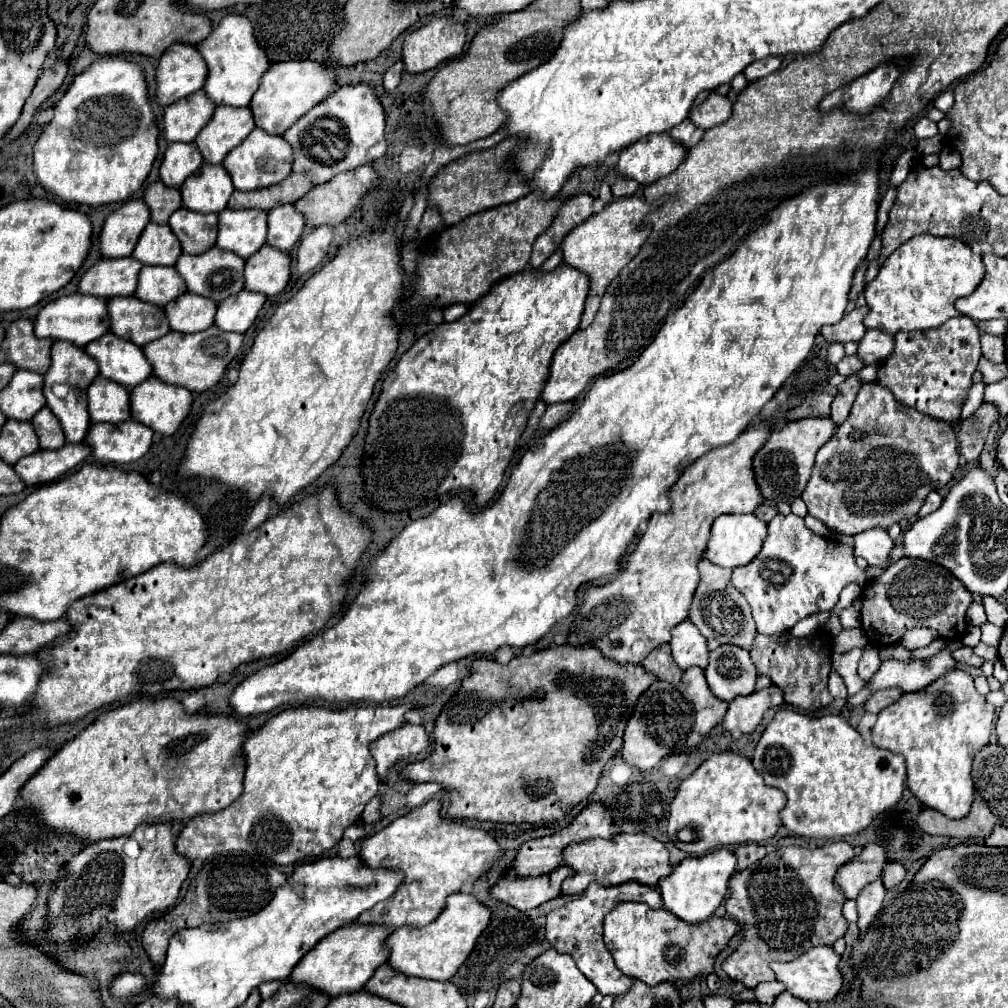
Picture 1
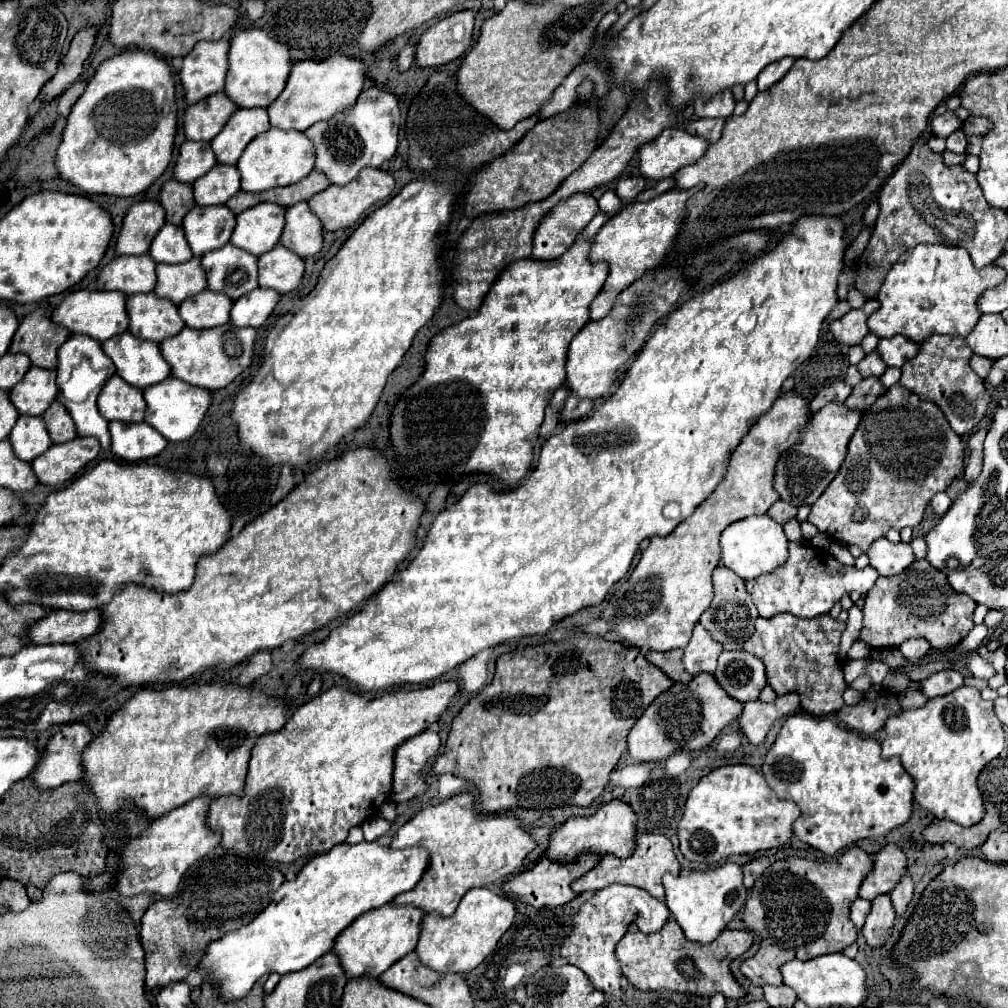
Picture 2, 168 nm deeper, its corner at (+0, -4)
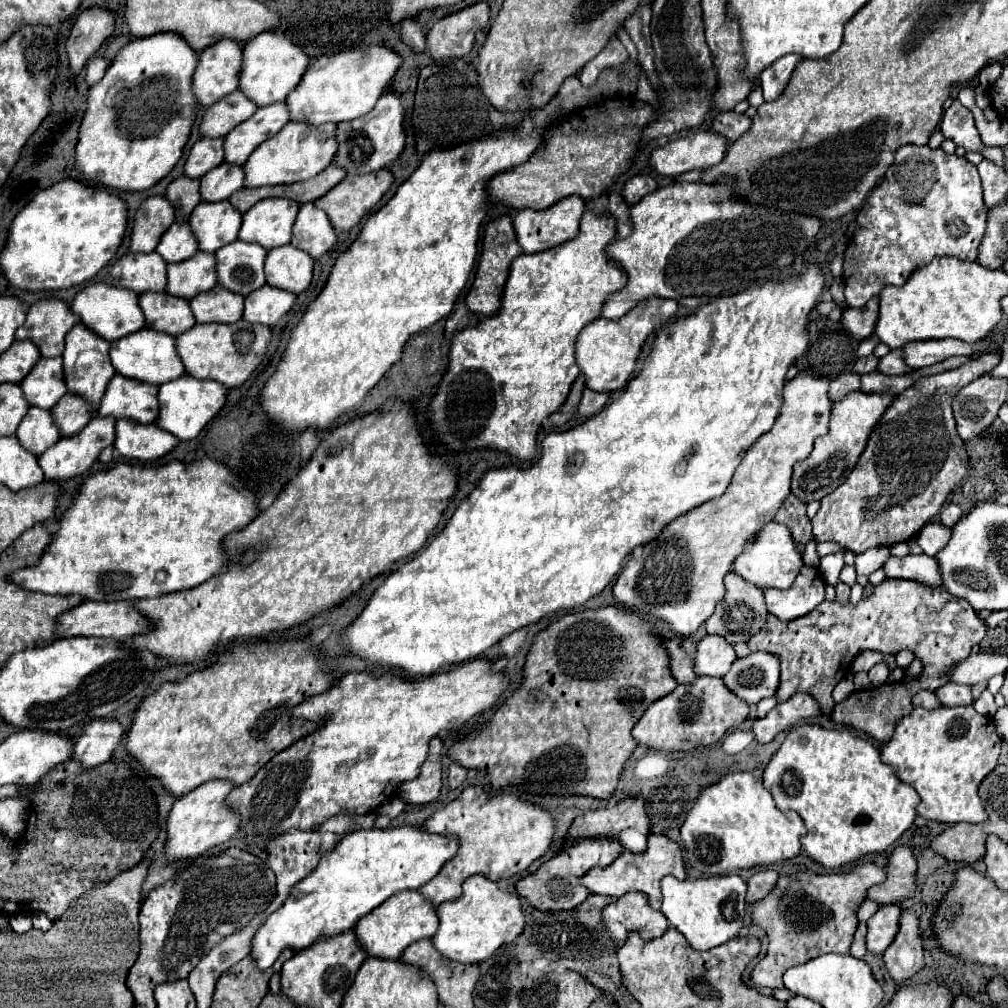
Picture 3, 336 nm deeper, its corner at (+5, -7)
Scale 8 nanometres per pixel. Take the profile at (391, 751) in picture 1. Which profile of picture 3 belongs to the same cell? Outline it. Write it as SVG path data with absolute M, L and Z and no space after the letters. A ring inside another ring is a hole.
M439 737L429 743L429 757L421 767L421 773L415 781L399 785L399 797L407 803L429 803L435 801L443 787L443 765L441 765L443 741Z

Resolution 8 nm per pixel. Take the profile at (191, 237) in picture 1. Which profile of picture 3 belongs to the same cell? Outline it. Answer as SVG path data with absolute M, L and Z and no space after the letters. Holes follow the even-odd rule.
M227 199L215 203L201 201L191 213L189 225L199 241L199 249L213 253L237 239L241 219L243 215Z

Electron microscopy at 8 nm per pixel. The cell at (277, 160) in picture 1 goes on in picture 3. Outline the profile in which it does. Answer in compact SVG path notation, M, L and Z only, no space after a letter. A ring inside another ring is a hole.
M293 121L287 123L287 127L283 127L283 131L279 131L279 135L275 135L275 139L267 139L267 143L263 143L263 147L259 147L259 151L255 151L255 155L251 155L251 159L247 159L247 163L243 165L245 187L289 185L289 183L297 183L297 181L305 181L305 179L315 177L317 173L327 169L331 165L331 161L335 159L335 153L339 149L335 131L337 131L335 123L323 123L321 127L309 125L309 123L293 123Z

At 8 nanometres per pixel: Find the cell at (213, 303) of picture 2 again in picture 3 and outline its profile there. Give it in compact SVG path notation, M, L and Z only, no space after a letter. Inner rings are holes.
M215 285L211 291L193 297L191 309L197 323L235 323L243 315L243 301L243 295Z

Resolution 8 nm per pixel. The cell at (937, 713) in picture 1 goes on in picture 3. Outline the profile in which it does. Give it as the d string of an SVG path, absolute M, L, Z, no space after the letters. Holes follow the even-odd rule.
M937 707L937 709L913 709L895 727L891 741L883 743L881 759L895 769L895 775L909 783L921 797L917 813L931 821L941 823L983 823L987 811L979 797L981 781L997 767L997 753L1001 753L1001 737L995 733L995 725L989 717L979 715L973 707Z

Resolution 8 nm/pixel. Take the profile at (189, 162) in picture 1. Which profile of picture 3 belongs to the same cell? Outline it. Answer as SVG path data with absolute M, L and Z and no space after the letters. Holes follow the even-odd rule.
M199 139L187 157L185 175L187 177L203 177L207 171L225 161L223 139Z

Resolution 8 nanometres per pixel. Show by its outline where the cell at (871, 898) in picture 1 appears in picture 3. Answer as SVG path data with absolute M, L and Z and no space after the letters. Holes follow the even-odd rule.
M883 905L869 921L869 933L867 933L867 949L873 953L883 953L895 939L899 931L899 917L901 907L899 905Z

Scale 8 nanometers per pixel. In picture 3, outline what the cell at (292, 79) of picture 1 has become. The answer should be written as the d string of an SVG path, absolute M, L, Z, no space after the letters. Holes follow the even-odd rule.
M379 45L349 49L331 57L321 55L313 59L307 75L299 83L299 89L295 89L285 101L291 109L291 121L323 125L327 121L339 123L367 115L375 107L377 99L389 91L401 61L401 55L391 47Z

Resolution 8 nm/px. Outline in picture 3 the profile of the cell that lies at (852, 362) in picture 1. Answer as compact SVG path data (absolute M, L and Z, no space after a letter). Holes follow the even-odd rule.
M891 351L889 355L885 355L879 361L879 371L883 371L885 375L905 375L911 371L911 367L903 361L903 351Z

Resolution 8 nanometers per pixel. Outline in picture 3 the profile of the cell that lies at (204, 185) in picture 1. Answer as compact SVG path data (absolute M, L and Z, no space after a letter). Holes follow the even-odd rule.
M221 163L201 177L201 199L203 201L223 201L231 193L239 191L245 181L245 171L233 163Z

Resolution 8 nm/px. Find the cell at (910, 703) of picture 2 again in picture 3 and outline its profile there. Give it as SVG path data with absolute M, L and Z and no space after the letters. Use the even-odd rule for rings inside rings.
M919 691L913 697L913 705L915 707L923 707L923 709L935 709L935 707L941 707L941 701L931 691Z

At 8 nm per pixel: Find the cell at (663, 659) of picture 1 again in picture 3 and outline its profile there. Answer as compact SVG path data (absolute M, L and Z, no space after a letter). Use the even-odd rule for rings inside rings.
M673 637L665 641L665 647L671 655L671 673L677 683L691 683L695 675L695 641L691 637Z

